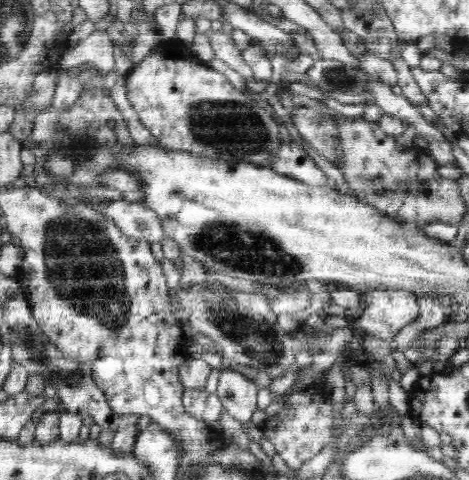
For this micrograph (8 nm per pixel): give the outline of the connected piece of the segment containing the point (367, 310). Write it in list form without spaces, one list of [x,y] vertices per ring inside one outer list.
[[[372,289],[363,294],[363,299],[364,313],[358,325],[354,326],[355,336],[360,330],[374,339],[392,341],[420,316],[418,301],[412,292]]]

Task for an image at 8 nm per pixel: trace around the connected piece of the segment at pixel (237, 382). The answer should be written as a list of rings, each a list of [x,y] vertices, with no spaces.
[[[232,369],[220,371],[217,384],[217,397],[222,406],[242,424],[248,427],[256,408],[256,396],[259,389],[254,382],[246,380]]]

